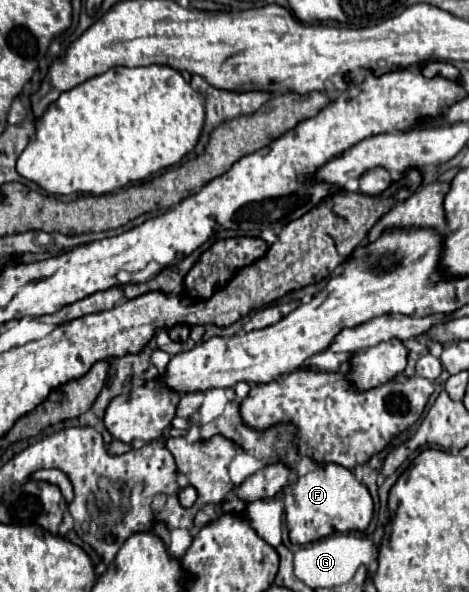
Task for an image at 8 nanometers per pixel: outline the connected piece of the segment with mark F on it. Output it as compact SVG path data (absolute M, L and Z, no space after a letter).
M325 464L305 476L299 476L293 486L285 490L283 502L293 544L317 542L333 532L365 530L373 518L373 500L367 486L361 484L351 470L339 464Z

